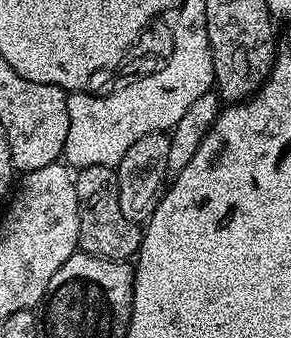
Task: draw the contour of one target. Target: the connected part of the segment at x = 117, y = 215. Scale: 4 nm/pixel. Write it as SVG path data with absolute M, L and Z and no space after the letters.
M95 165L79 170L75 174L78 195L79 248L83 252L115 261L128 261L137 256L142 229L137 222L126 219L120 206L118 175L111 165Z

